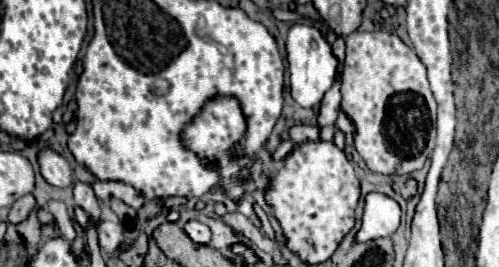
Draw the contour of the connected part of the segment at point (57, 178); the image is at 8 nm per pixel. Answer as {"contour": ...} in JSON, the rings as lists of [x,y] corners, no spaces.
{"contour":[[[42,149],[40,155],[38,155],[38,161],[40,161],[40,171],[42,171],[42,177],[54,185],[54,187],[60,187],[60,189],[66,189],[66,187],[72,187],[74,183],[74,173],[72,173],[72,167],[68,165],[68,161],[58,155],[56,151],[52,149]]]}

